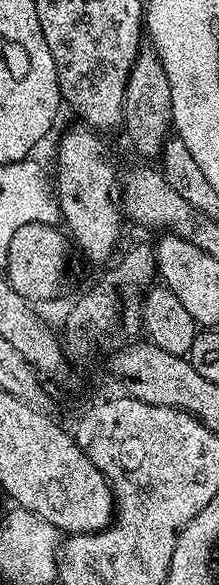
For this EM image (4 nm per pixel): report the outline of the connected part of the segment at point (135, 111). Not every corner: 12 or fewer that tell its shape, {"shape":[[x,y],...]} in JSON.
{"shape":[[153,48],[125,84],[122,125],[144,159],[173,130],[173,92]]}

